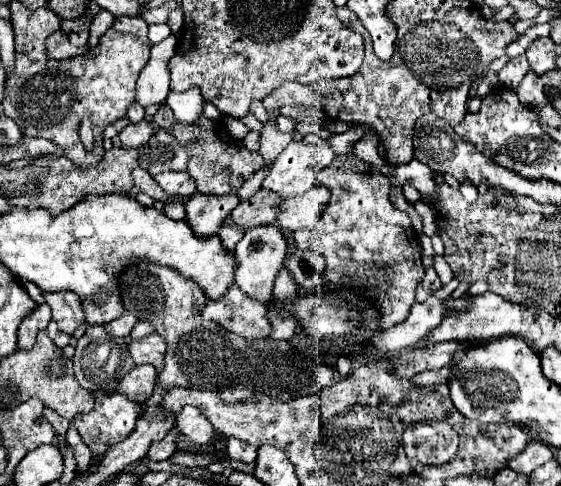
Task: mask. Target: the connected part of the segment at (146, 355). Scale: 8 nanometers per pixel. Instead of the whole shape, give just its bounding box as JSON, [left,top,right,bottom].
[129,333,165,371]

